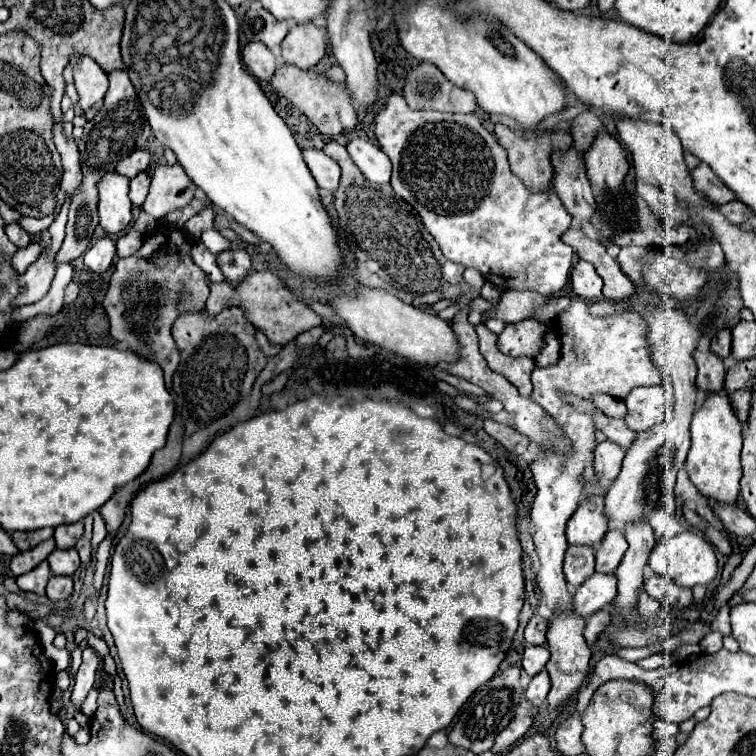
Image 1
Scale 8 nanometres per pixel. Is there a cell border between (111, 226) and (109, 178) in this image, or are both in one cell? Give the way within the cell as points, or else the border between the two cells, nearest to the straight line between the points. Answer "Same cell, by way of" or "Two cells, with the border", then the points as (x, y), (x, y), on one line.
Same cell, by way of (110, 202)

